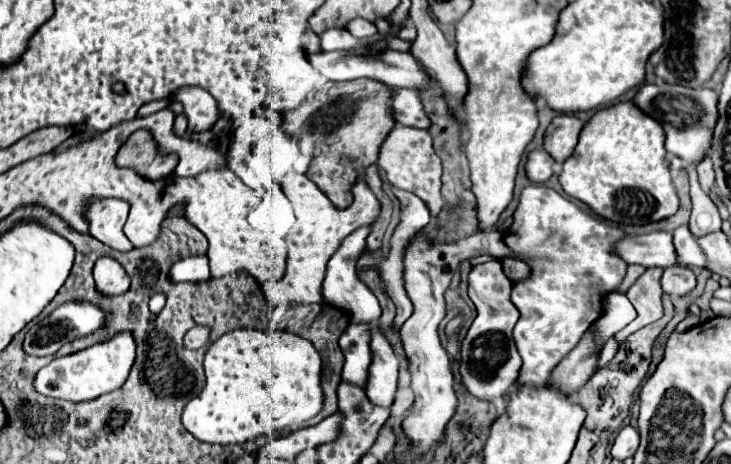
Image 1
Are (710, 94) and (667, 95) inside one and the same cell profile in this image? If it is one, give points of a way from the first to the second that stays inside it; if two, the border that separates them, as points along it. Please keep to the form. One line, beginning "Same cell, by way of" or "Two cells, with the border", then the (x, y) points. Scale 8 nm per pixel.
Same cell, by way of (688, 92)

